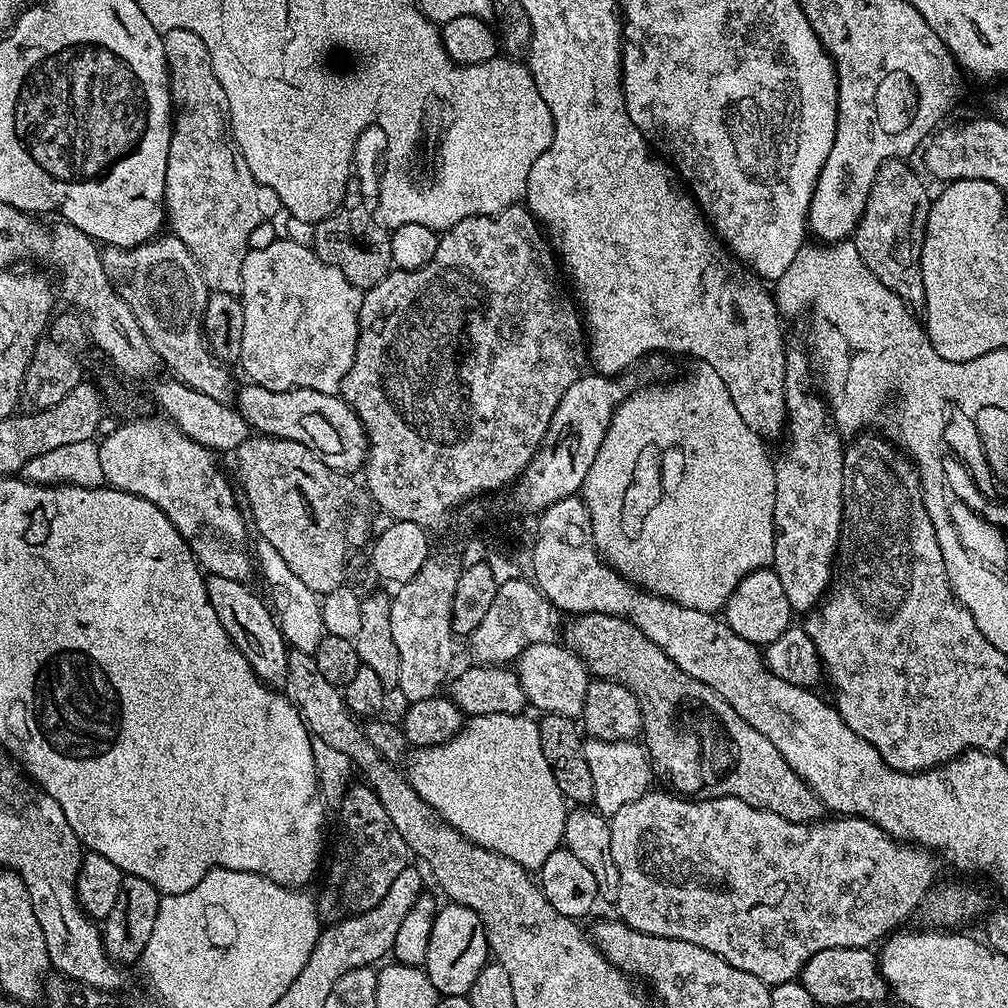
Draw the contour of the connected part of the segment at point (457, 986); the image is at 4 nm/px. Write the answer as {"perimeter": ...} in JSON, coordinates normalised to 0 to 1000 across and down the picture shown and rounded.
{"perimeter":[[[447,895],[441,898],[431,911],[431,923],[427,923],[427,942],[420,959],[437,988],[463,988],[466,978],[470,978],[470,970],[474,970],[486,952],[482,923],[470,903]]]}

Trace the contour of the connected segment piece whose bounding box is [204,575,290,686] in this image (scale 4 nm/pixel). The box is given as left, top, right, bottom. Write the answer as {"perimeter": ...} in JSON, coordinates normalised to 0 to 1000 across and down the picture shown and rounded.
{"perimeter":[[[207,570],[202,580],[204,589],[208,593],[208,601],[212,601],[212,609],[216,609],[216,617],[220,617],[220,625],[224,625],[232,641],[242,650],[244,657],[248,657],[248,661],[258,675],[271,681],[285,680],[288,642],[282,635],[275,613],[271,604],[264,598],[263,592],[249,587],[243,576],[232,573]]]}

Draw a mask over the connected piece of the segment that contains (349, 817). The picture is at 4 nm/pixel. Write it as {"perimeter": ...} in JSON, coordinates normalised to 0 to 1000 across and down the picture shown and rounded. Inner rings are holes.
{"perimeter":[[[348,779],[337,793],[335,805],[333,838],[330,841],[328,838],[320,866],[321,878],[317,881],[317,889],[313,890],[316,912],[322,918],[334,917],[345,909],[354,909],[375,899],[383,883],[391,879],[391,871],[395,871],[395,867],[407,857],[407,846],[399,827],[391,823],[383,800],[379,800],[375,788],[371,788],[365,779]]]}

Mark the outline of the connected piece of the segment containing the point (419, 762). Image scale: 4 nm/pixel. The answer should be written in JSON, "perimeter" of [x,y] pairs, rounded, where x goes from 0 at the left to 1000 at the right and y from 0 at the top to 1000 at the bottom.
{"perimeter":[[[478,708],[477,710],[467,711],[450,732],[446,732],[435,740],[412,743],[408,747],[408,754],[409,759],[403,762],[403,771],[407,780],[443,817],[450,819],[450,823],[457,825],[466,835],[470,835],[487,845],[498,847],[502,851],[521,859],[535,859],[538,855],[542,855],[542,851],[546,851],[546,847],[550,847],[552,841],[557,840],[560,831],[562,795],[559,788],[554,784],[554,776],[550,776],[550,768],[542,756],[542,748],[538,748],[535,717],[531,713],[527,714],[524,708],[514,710],[510,708]]]}

